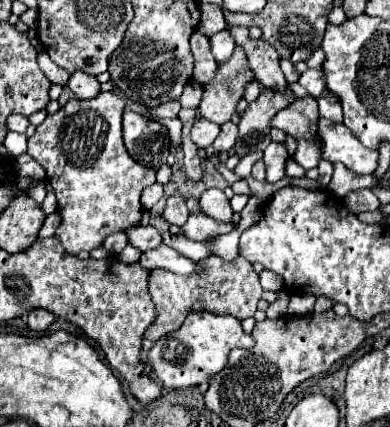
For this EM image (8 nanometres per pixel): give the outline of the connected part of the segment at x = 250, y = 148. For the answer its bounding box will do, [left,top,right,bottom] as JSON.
[234,90,294,158]

